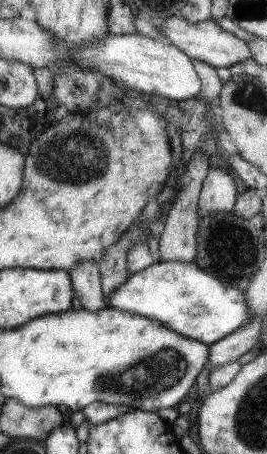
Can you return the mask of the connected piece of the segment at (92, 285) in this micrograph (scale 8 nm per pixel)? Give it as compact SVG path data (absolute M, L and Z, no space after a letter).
M83 261L69 272L69 276L72 280L74 296L80 300L83 309L98 312L108 308L102 290L100 268L95 261Z

